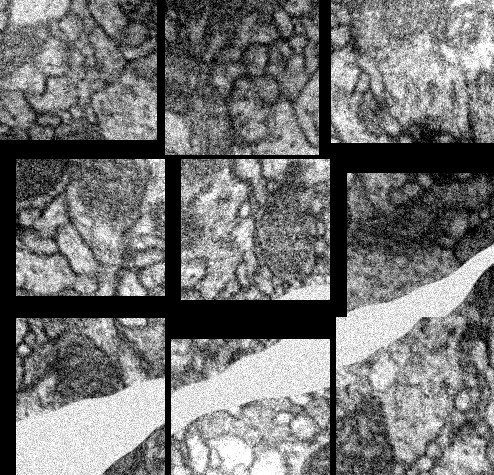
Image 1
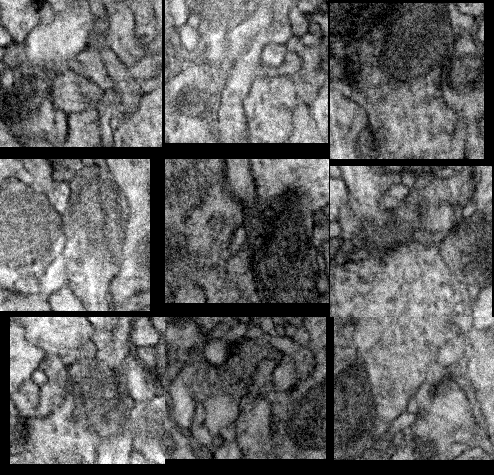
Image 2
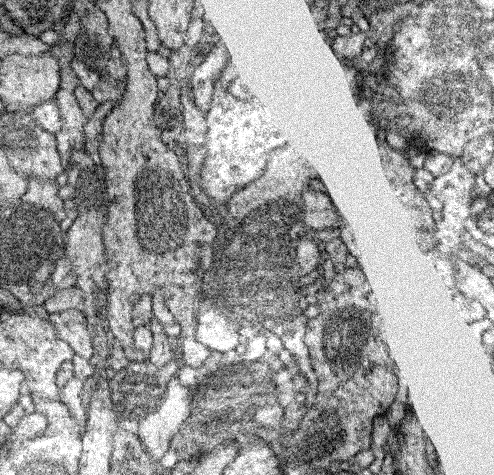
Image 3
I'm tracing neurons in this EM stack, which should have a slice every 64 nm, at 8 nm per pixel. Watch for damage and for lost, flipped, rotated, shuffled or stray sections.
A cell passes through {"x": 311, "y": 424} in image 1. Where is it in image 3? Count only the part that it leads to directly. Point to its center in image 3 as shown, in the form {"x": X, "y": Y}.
{"x": 269, "y": 417}

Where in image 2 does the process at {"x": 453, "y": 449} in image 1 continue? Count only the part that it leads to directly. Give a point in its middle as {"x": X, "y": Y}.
{"x": 451, "y": 410}

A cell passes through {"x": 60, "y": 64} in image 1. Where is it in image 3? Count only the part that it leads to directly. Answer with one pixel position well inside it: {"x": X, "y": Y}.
{"x": 47, "y": 119}

